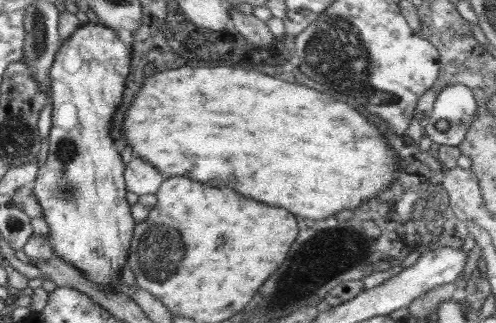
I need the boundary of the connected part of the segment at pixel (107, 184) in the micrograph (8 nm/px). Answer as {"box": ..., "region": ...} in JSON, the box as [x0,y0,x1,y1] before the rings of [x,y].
{"box":[30,21,137,288],"region":[[[100,21],[81,25],[61,43],[48,72],[52,105],[48,159],[30,185],[43,209],[42,217],[50,229],[47,237],[55,255],[86,273],[94,283],[112,288],[116,288],[121,281],[121,272],[127,265],[129,247],[137,224],[131,214],[131,205],[127,202],[125,165],[120,156],[122,147],[110,136],[112,116],[123,101],[124,81],[130,74],[130,61],[131,53],[120,41],[119,35],[112,29],[106,29]]]}

